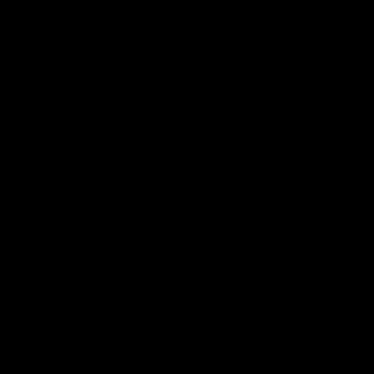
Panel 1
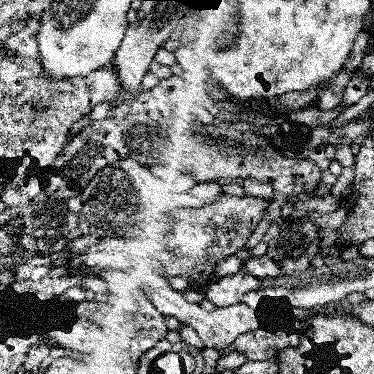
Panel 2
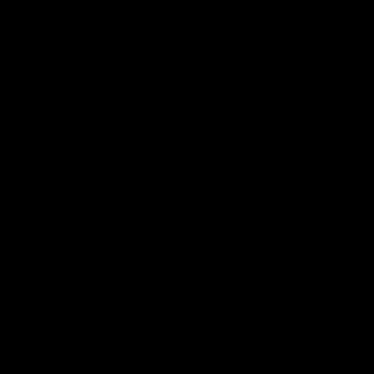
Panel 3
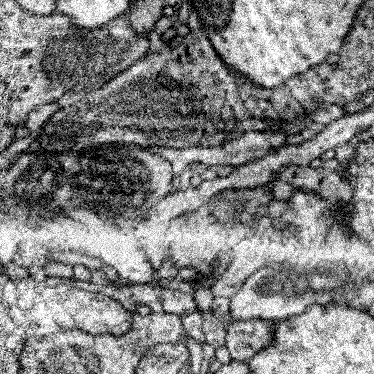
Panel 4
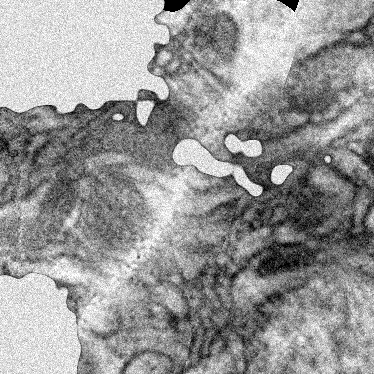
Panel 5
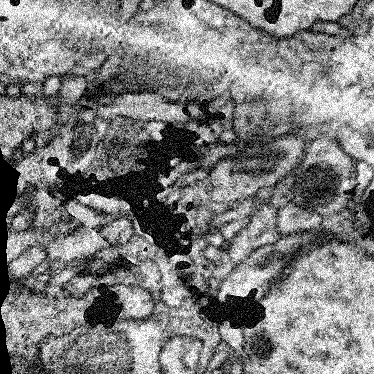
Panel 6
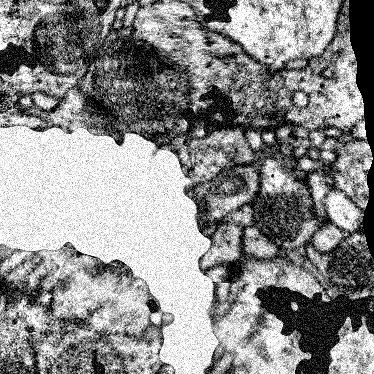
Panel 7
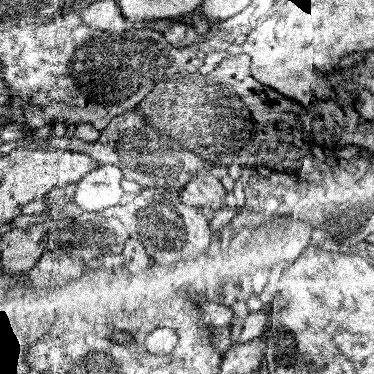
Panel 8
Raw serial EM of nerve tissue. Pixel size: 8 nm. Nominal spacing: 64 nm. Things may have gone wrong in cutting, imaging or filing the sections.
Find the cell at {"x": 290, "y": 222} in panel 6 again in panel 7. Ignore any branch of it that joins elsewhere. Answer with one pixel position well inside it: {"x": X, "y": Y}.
{"x": 256, "y": 244}

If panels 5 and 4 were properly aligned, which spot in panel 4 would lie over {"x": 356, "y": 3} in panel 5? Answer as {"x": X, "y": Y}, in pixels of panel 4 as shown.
{"x": 327, "y": 30}

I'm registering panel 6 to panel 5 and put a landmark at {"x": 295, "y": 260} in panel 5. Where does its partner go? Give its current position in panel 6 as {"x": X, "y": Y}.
{"x": 297, "y": 250}

